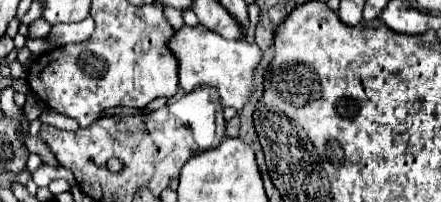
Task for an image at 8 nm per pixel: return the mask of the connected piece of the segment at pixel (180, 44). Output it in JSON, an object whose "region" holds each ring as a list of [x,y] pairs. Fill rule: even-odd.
{"region":[[[198,24],[194,28],[184,26],[182,30],[178,30],[170,48],[180,62],[178,76],[184,92],[190,92],[202,84],[216,86],[220,92],[222,106],[232,106],[236,112],[242,112],[244,104],[254,92],[254,70],[262,60],[262,50],[254,42],[226,40],[220,34],[210,32]]]}

